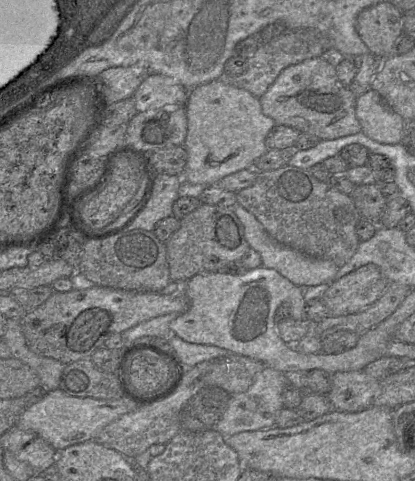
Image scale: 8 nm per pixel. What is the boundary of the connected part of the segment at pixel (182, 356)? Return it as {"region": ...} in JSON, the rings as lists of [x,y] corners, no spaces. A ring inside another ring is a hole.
{"region":[[[177,336],[170,337],[168,342],[173,350],[171,354],[177,359],[185,372],[186,369],[192,368],[201,362],[235,355],[216,346],[188,343]]]}

